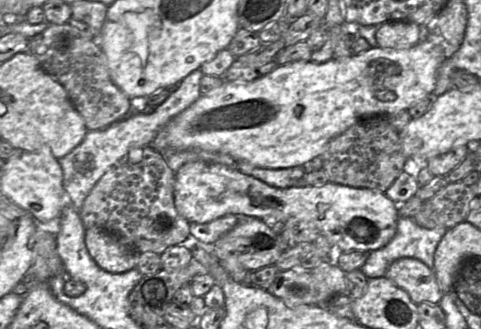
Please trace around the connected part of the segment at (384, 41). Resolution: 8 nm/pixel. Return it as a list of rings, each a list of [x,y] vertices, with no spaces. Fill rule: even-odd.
[[[387,21],[380,24],[375,36],[381,48],[407,49],[423,40],[423,28],[410,21]]]

